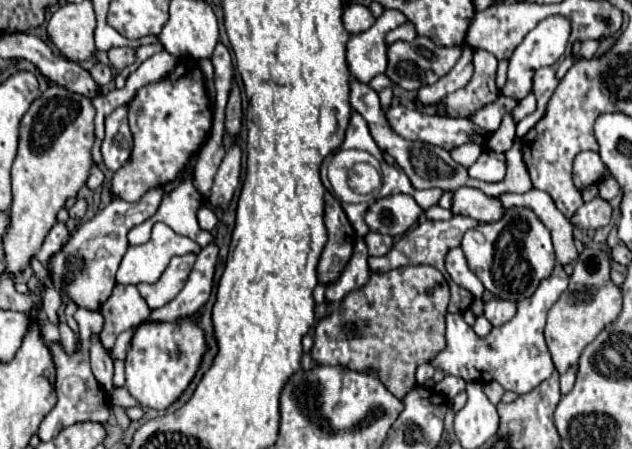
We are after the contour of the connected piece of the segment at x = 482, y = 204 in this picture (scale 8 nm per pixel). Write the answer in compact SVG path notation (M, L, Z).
M458 187L452 195L452 213L454 215L468 215L482 223L498 221L504 213L504 207L496 197L488 197L482 191L472 187Z

